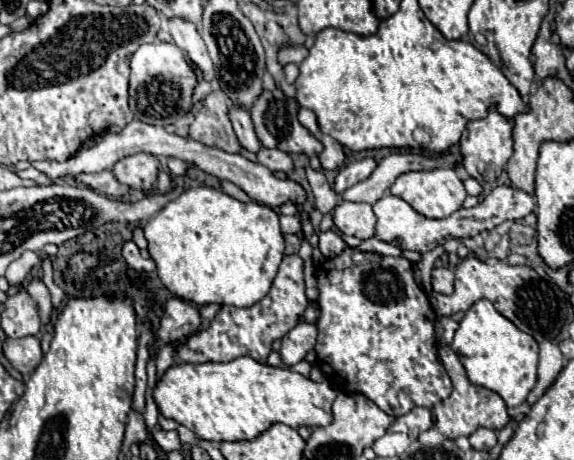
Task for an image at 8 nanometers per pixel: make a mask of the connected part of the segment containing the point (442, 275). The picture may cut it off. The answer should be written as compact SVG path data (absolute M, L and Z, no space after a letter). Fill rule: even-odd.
M435 268L433 270L433 290L439 294L453 294L453 280L455 272L451 268Z

